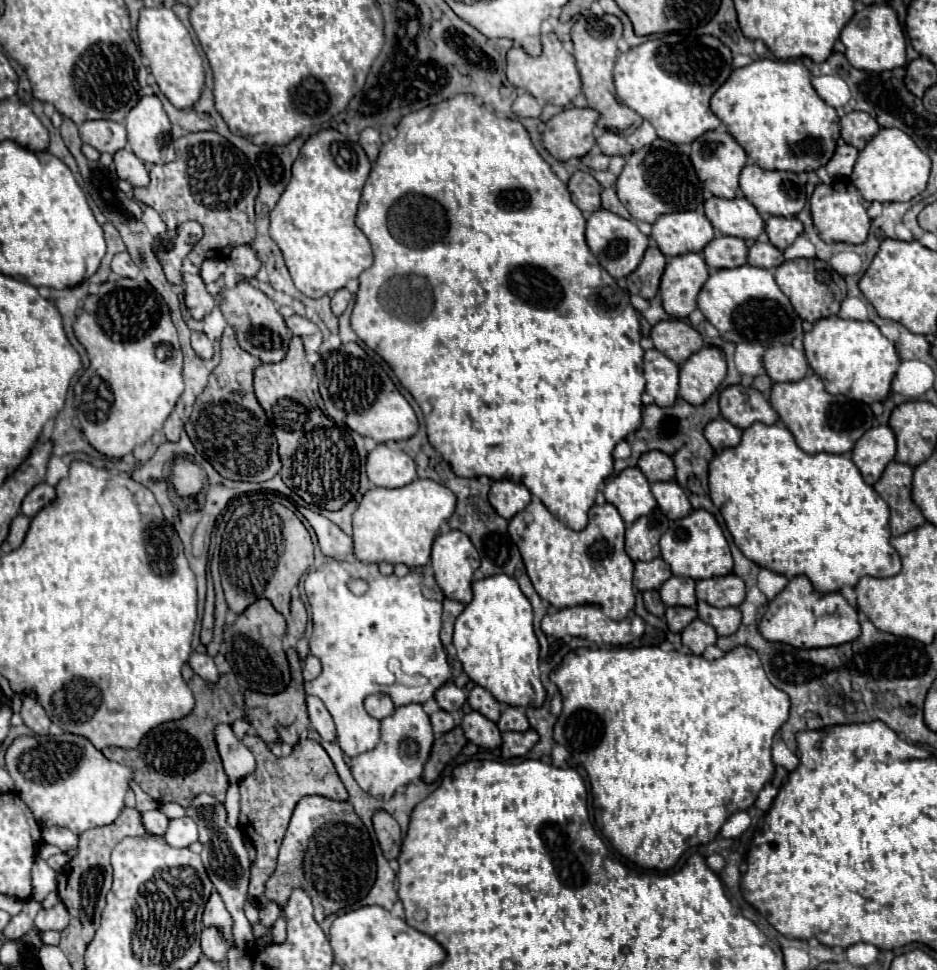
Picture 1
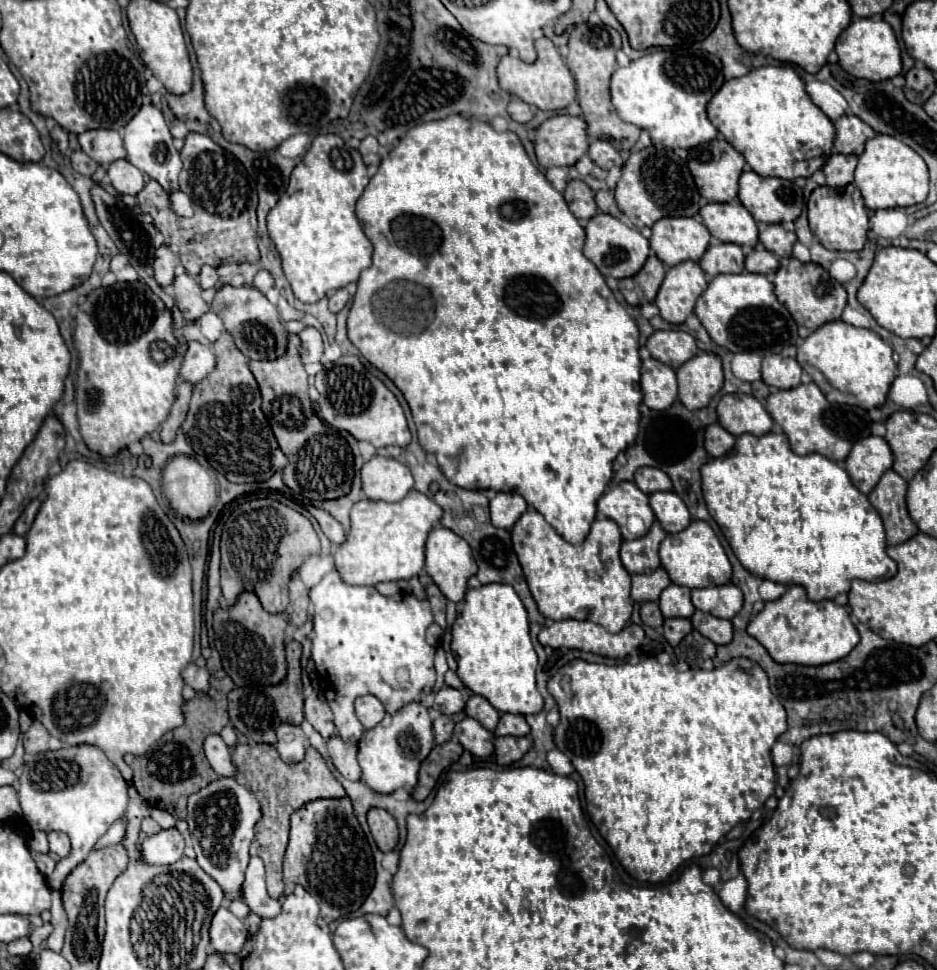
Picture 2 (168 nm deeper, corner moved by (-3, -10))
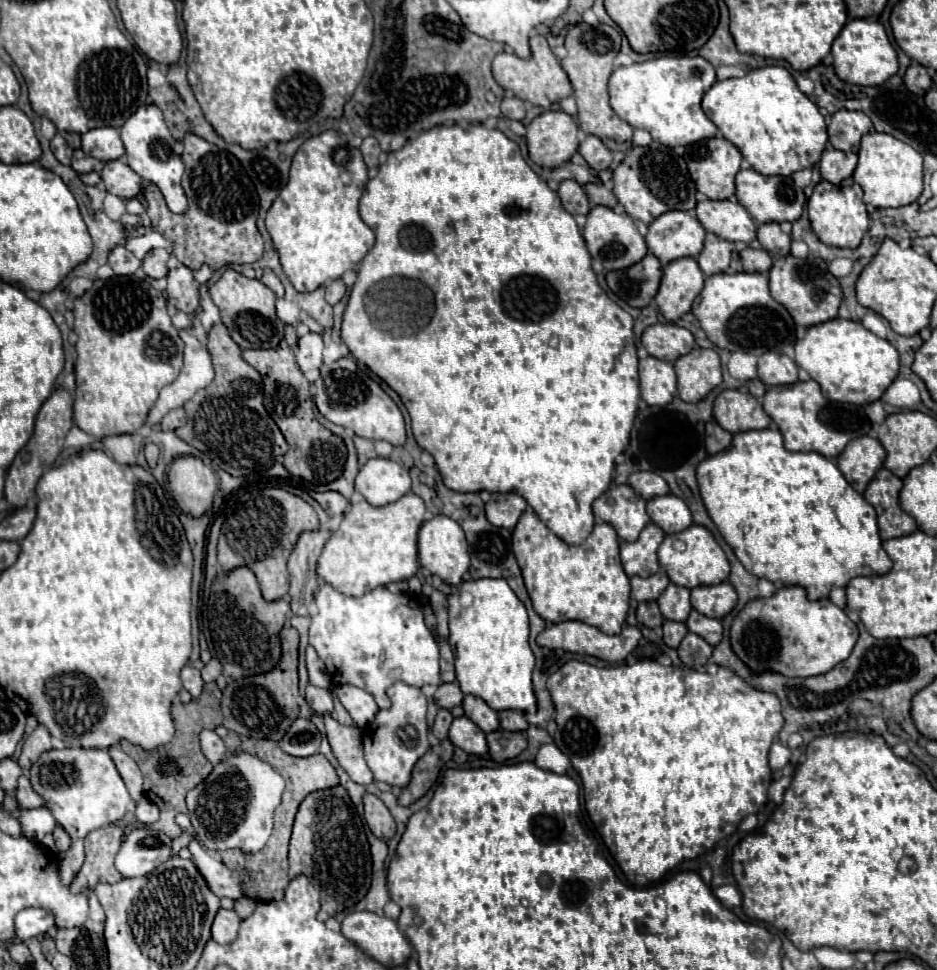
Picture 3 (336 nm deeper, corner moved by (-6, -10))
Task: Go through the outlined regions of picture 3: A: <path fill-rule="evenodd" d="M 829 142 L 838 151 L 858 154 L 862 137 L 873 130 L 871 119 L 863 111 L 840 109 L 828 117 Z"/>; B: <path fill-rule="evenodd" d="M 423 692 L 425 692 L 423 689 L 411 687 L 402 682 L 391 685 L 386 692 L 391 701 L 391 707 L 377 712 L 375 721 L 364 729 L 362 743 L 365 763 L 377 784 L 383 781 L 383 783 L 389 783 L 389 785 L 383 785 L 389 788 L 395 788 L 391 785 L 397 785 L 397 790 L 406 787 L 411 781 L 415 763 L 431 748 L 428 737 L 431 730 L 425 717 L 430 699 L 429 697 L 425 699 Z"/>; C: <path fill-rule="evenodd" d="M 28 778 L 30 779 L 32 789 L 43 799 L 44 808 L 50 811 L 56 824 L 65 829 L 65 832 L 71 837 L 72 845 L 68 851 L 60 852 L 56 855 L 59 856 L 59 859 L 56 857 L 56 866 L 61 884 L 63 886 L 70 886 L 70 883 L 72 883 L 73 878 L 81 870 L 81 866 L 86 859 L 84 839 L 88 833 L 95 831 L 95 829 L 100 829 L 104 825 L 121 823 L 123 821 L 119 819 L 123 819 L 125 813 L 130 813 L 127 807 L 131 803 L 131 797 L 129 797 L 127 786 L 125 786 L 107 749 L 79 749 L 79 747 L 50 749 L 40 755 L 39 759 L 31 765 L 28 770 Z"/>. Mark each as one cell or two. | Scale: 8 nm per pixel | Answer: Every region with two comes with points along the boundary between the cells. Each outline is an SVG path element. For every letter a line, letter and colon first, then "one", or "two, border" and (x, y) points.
A: one
B: one
C: one

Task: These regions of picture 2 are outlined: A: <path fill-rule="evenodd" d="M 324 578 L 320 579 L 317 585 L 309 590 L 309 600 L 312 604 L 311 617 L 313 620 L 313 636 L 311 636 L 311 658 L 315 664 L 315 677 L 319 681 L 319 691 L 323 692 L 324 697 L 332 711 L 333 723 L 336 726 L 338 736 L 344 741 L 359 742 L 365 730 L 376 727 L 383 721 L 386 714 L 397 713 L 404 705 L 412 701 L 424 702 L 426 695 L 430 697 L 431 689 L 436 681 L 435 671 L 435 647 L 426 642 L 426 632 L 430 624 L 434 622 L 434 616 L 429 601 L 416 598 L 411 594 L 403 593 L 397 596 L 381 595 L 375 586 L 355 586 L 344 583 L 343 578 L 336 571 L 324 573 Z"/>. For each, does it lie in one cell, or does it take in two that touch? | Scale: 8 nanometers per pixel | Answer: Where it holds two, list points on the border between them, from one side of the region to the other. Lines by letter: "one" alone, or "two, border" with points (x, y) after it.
A: two, border (387, 713), (375, 696), (368, 693), (358, 696), (352, 703), (353, 711), (364, 730)

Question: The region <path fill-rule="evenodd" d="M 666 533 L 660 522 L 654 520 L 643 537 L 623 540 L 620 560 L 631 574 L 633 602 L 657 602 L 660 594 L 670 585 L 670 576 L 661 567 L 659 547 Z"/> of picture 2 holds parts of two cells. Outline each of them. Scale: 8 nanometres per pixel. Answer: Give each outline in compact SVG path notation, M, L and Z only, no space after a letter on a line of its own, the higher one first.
M654 520L643 537L623 540L620 560L630 574L647 574L661 567L659 547L666 533L660 522Z
M663 567L647 574L631 574L631 599L633 602L657 602L660 594L670 585L670 576Z

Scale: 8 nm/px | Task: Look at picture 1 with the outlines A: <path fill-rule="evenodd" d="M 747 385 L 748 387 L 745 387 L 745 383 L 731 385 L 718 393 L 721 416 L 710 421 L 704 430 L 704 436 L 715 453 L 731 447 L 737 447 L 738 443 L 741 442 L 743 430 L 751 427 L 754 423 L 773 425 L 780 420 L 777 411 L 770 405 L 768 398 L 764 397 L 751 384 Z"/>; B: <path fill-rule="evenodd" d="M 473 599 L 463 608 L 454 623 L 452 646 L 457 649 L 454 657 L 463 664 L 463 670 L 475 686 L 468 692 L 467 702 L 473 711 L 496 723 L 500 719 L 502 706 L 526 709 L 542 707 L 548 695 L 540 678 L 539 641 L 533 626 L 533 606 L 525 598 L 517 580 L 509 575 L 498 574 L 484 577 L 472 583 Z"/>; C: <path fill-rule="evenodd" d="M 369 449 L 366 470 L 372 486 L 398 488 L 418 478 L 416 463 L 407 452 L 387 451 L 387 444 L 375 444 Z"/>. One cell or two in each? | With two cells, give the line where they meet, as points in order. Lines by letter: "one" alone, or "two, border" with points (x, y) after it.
A: two, border (721, 416), (732, 424), (742, 430)
B: two, border (475, 684), (479, 684), (488, 690), (503, 704)
C: one

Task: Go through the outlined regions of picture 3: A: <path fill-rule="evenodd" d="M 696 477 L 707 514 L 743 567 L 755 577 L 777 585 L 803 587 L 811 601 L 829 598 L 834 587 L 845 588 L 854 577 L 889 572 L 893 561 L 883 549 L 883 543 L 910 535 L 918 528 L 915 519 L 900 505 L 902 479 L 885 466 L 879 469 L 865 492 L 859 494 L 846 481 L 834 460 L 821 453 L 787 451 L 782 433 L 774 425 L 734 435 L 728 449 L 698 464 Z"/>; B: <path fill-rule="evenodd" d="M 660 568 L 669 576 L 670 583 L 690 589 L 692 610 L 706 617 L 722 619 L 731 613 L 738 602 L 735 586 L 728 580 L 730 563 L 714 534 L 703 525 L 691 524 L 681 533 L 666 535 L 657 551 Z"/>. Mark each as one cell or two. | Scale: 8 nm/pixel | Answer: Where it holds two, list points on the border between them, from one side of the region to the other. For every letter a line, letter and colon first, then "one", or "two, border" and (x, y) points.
A: two, border (862, 494), (876, 513), (879, 536), (883, 542)
B: two, border (727, 580), (725, 579), (717, 584), (695, 586), (690, 590)

